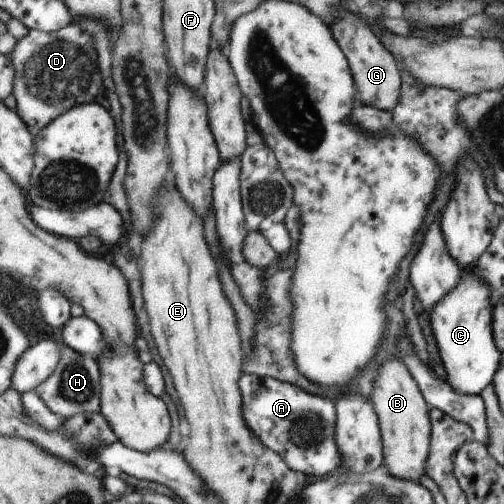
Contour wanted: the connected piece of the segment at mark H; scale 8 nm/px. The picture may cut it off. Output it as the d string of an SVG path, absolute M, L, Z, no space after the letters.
M63 341L61 348L63 348L63 354L58 362L57 370L33 392L37 392L43 402L46 402L55 414L63 418L71 418L77 414L102 412L102 372L97 356L77 352Z

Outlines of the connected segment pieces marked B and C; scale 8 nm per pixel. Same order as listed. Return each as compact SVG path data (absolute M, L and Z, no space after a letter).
M398 356L387 358L379 368L381 370L373 382L370 399L379 418L384 466L395 478L418 482L423 476L423 464L429 450L429 418L425 398L421 398L415 379Z
M473 268L461 269L459 284L439 302L429 313L431 330L436 342L438 354L446 372L446 382L457 392L478 395L496 374L499 364L498 348L491 338L491 316L489 304L492 304L492 290L489 282L477 274Z

